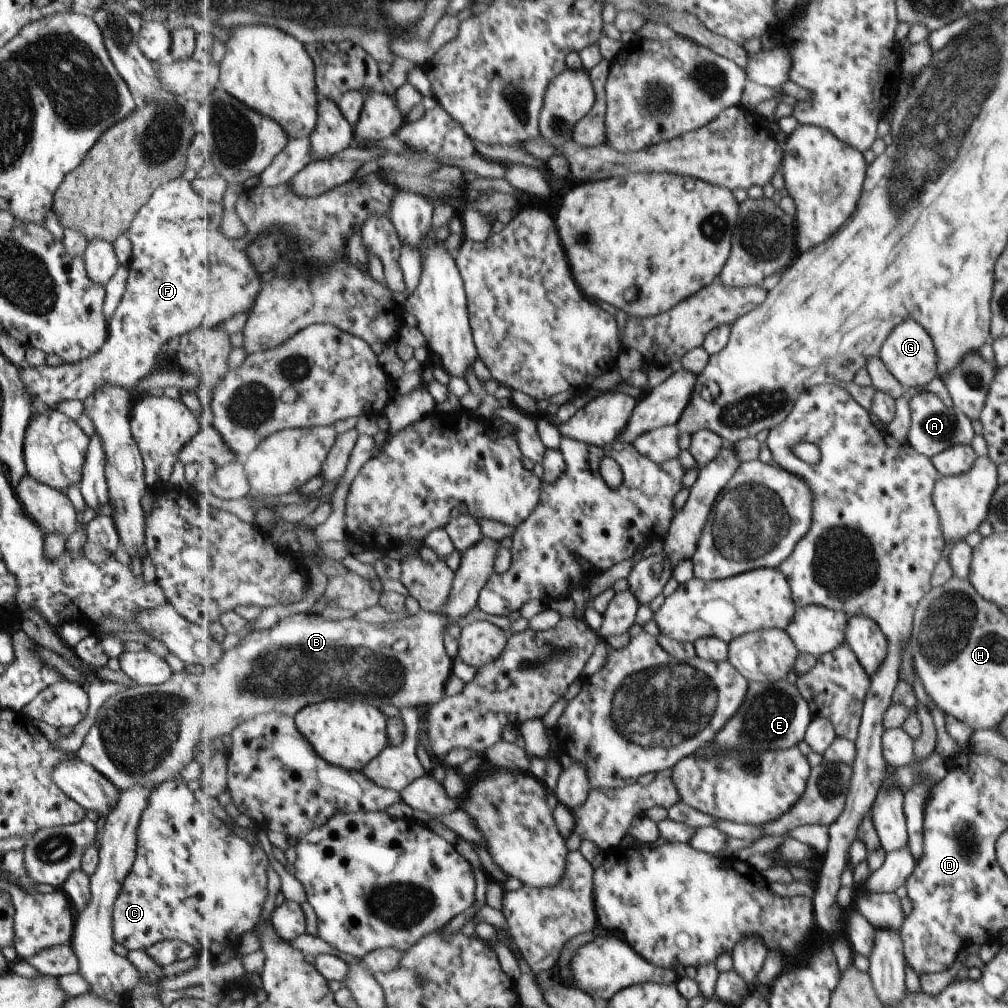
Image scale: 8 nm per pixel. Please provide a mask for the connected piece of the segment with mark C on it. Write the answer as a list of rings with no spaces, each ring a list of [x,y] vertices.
[[[179,777],[162,782],[151,790],[150,805],[143,810],[141,819],[136,828],[136,855],[133,859],[130,872],[121,883],[121,890],[114,900],[112,906],[112,937],[115,943],[120,944],[128,950],[147,950],[152,944],[162,940],[177,939],[183,941],[189,952],[193,952],[201,958],[223,959],[230,954],[236,954],[236,950],[241,944],[241,936],[249,930],[257,930],[257,924],[261,920],[261,910],[267,900],[267,880],[269,880],[269,856],[260,845],[252,845],[247,840],[237,836],[228,824],[213,814],[213,808],[209,803],[209,808],[203,808],[203,803],[198,801],[197,793],[191,792],[185,782]]]

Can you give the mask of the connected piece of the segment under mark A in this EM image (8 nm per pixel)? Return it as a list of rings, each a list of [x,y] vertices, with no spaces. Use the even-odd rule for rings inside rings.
[[[921,392],[908,401],[910,426],[906,440],[909,446],[929,459],[955,445],[969,445],[974,433],[971,421],[959,410],[945,407],[941,400],[931,392]]]

